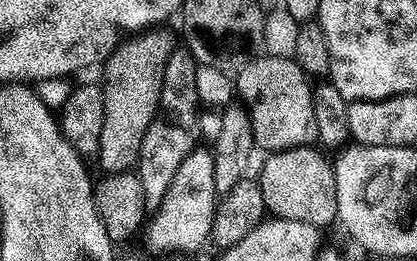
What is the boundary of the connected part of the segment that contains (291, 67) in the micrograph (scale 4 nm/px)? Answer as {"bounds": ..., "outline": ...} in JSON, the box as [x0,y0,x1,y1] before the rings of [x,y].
{"bounds":[235,53,316,153],"outline":[[[261,53],[246,63],[249,64],[235,75],[235,95],[245,102],[254,144],[265,153],[316,144],[315,111],[311,109],[313,90],[296,58]]]}

